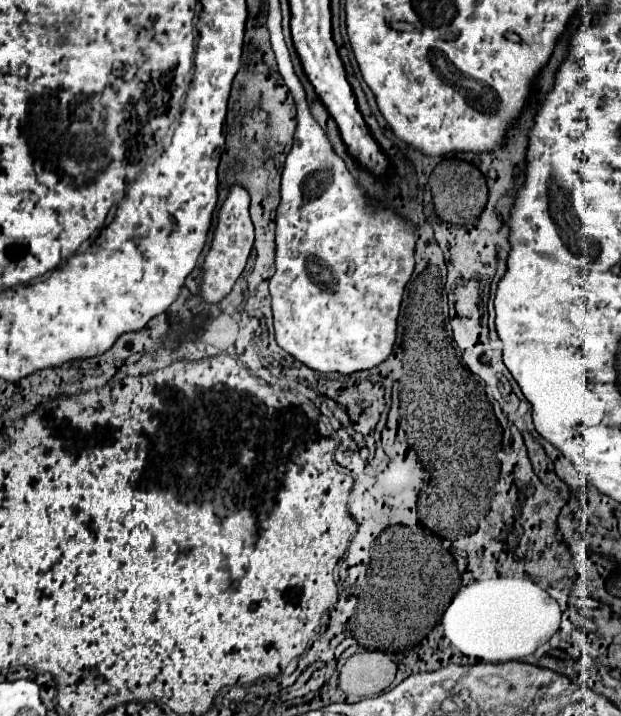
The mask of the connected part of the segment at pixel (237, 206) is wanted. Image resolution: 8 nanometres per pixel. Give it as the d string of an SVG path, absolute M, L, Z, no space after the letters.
M232 185L224 205L218 211L218 223L214 229L212 245L202 263L202 277L200 277L200 297L208 305L220 303L232 291L236 279L240 277L240 273L246 267L246 259L248 259L252 243L254 243L254 227L252 227L252 221L248 215L248 205L250 205L248 191L240 185Z

